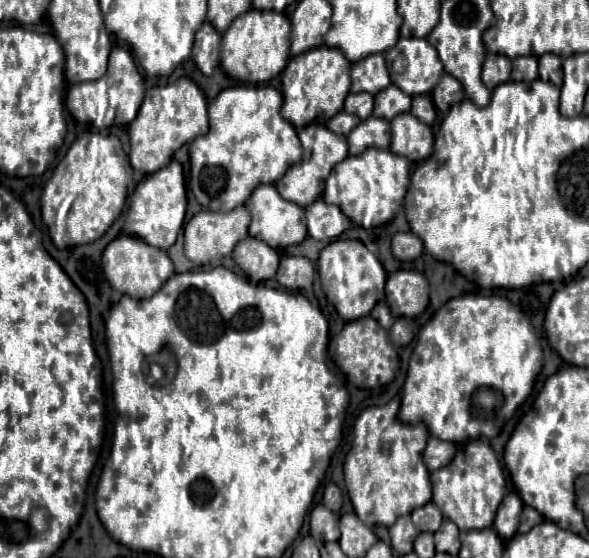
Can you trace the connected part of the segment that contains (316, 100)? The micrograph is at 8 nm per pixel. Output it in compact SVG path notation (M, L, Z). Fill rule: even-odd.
M317 47L309 53L291 57L283 75L283 107L281 113L287 121L291 121L299 132L307 125L315 123L315 111L317 111L317 123L325 125L335 113L343 109L345 97L349 95L349 77L351 63L345 59L345 55L339 49L333 47Z

